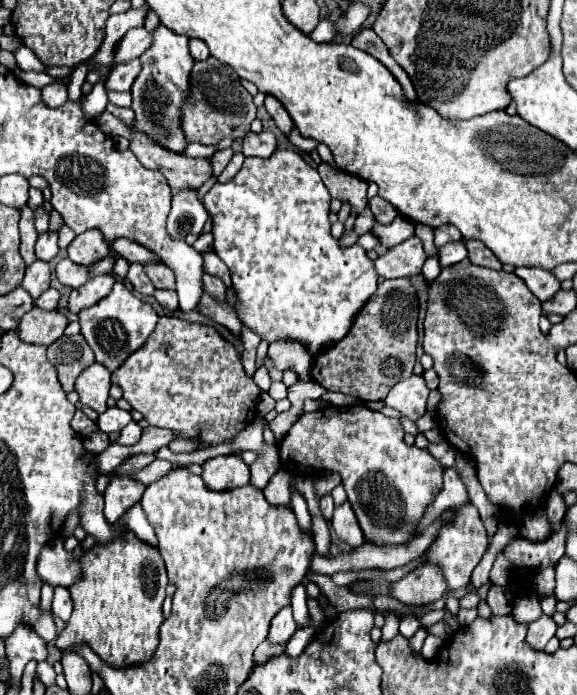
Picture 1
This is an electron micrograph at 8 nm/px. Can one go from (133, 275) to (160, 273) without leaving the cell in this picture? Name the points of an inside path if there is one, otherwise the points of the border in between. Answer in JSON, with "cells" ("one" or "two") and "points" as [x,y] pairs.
{"cells":"two","points":[[145,267],[144,270],[146,271],[146,274],[148,274],[150,280],[152,281],[152,284],[154,284],[154,286],[157,289]]}

